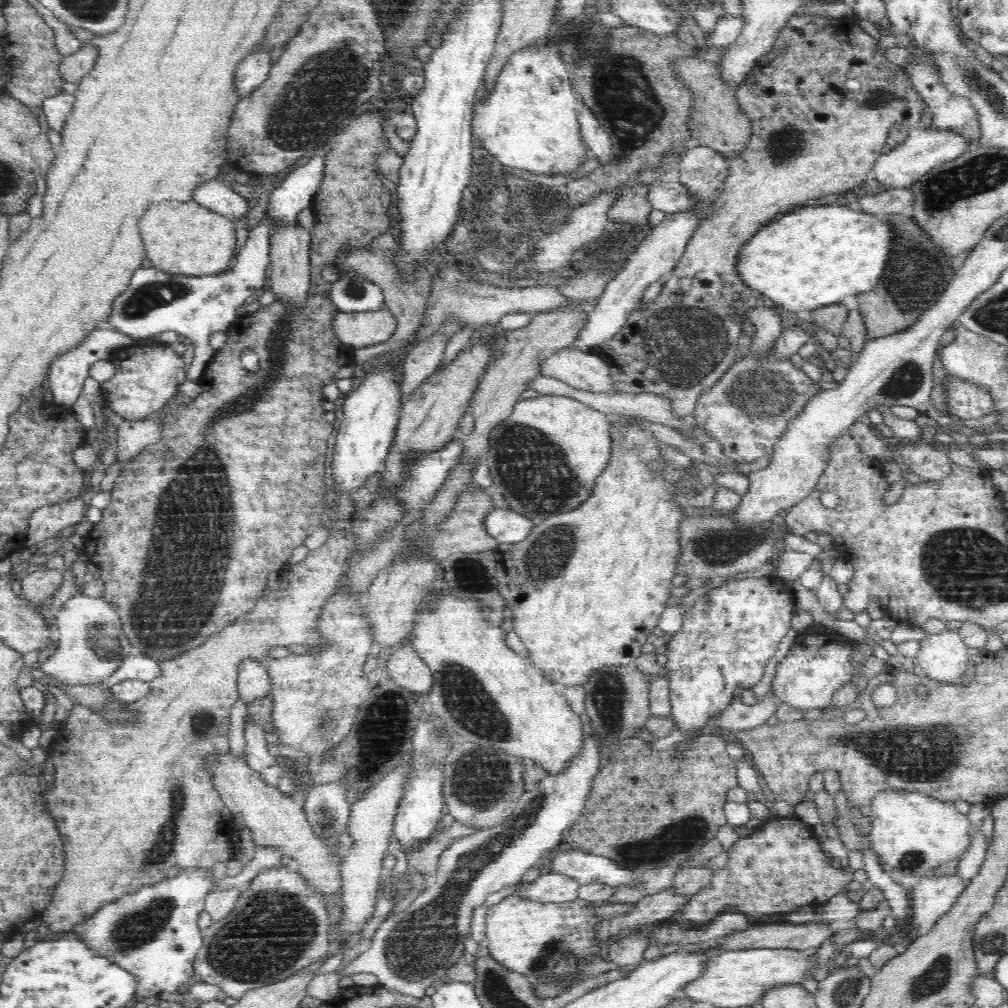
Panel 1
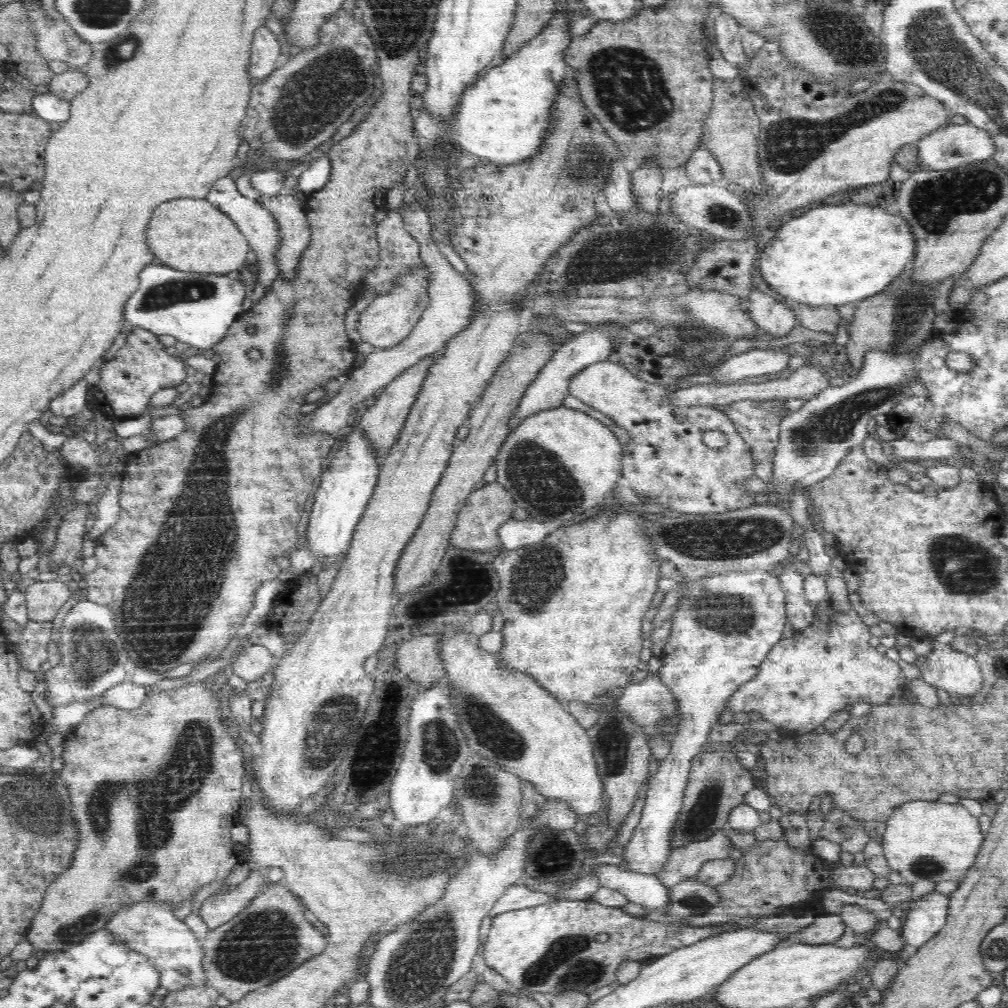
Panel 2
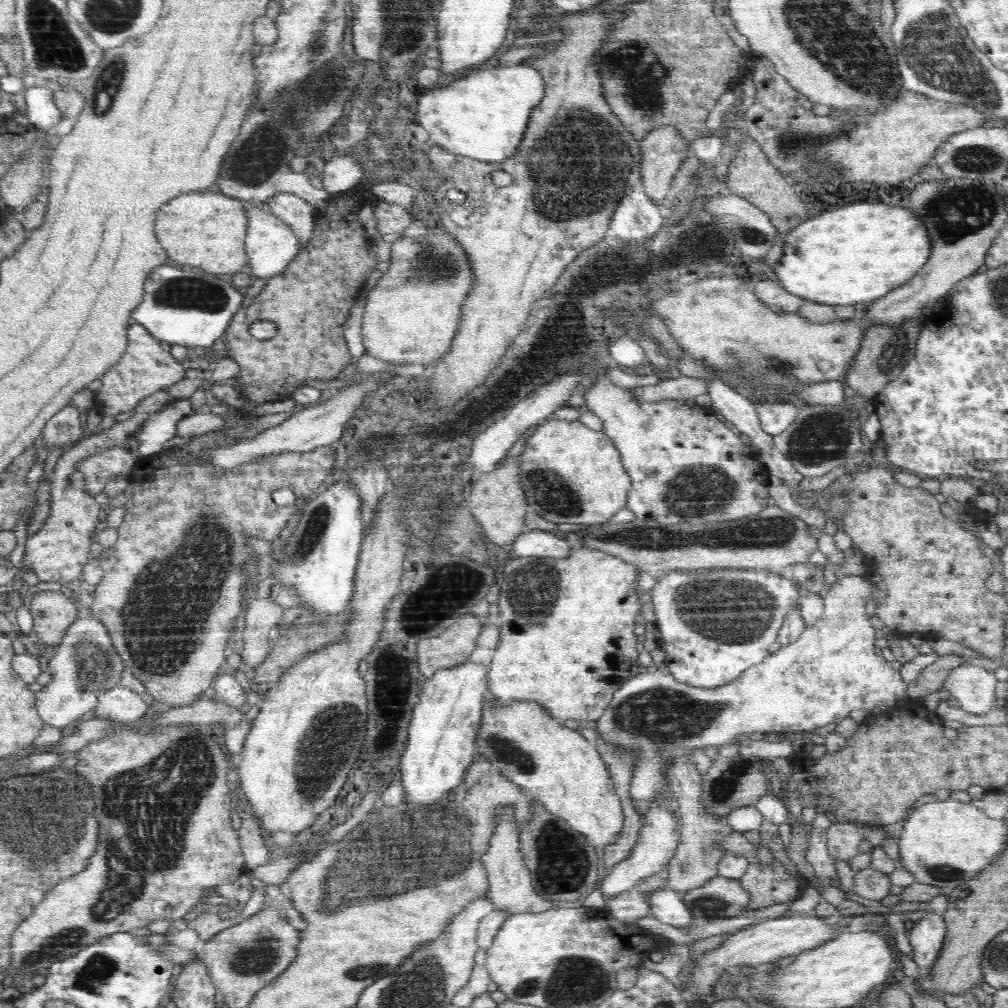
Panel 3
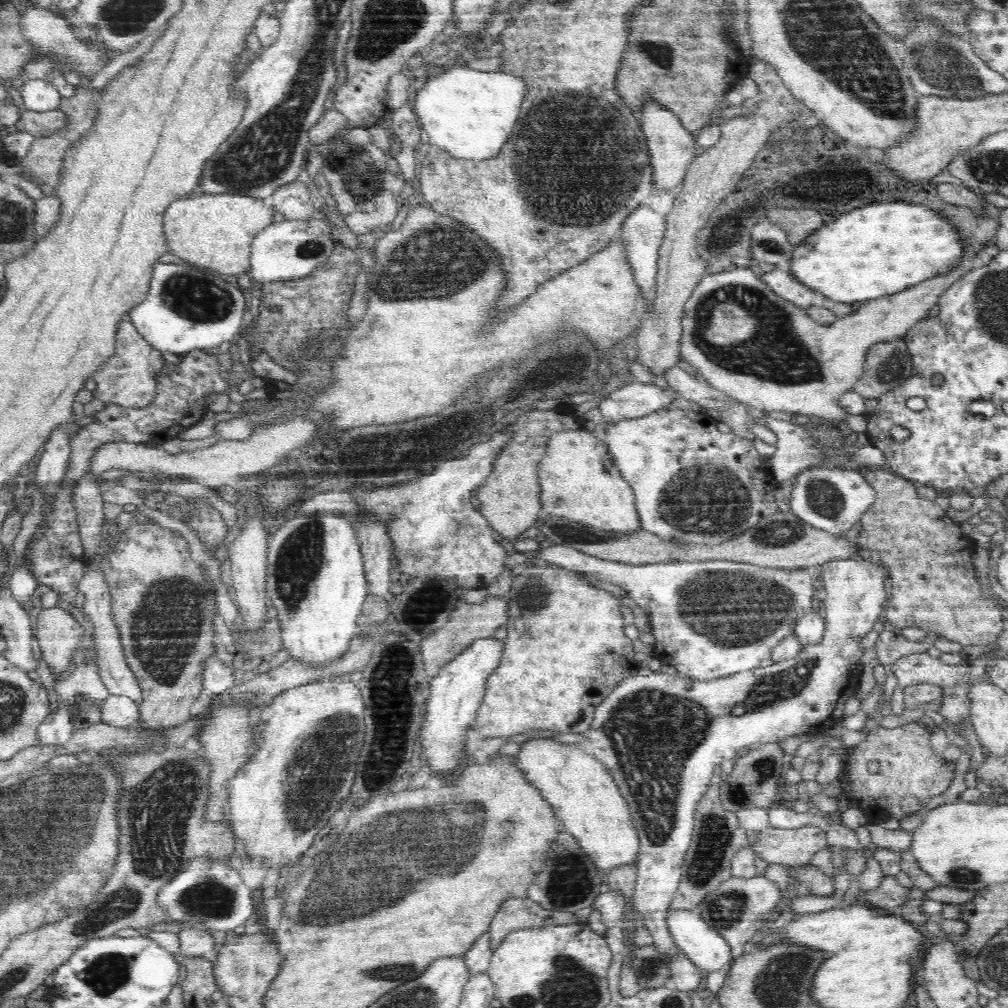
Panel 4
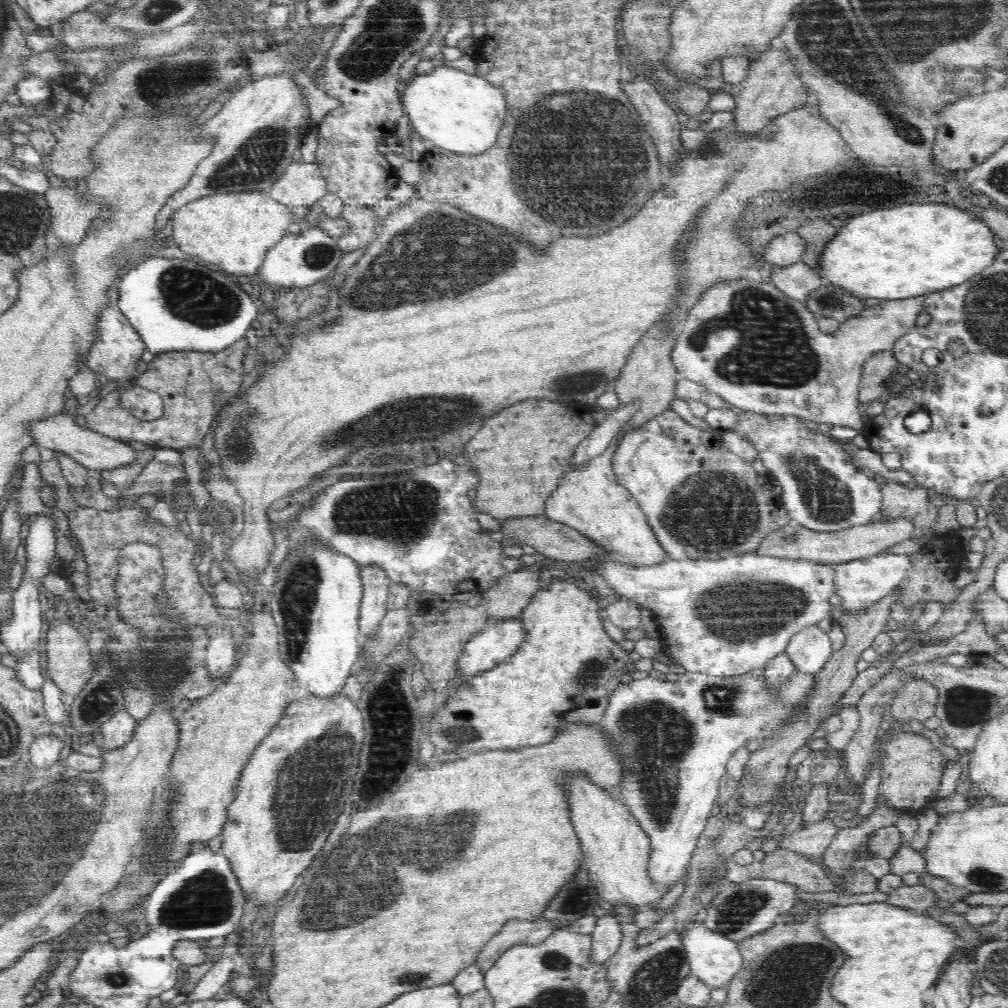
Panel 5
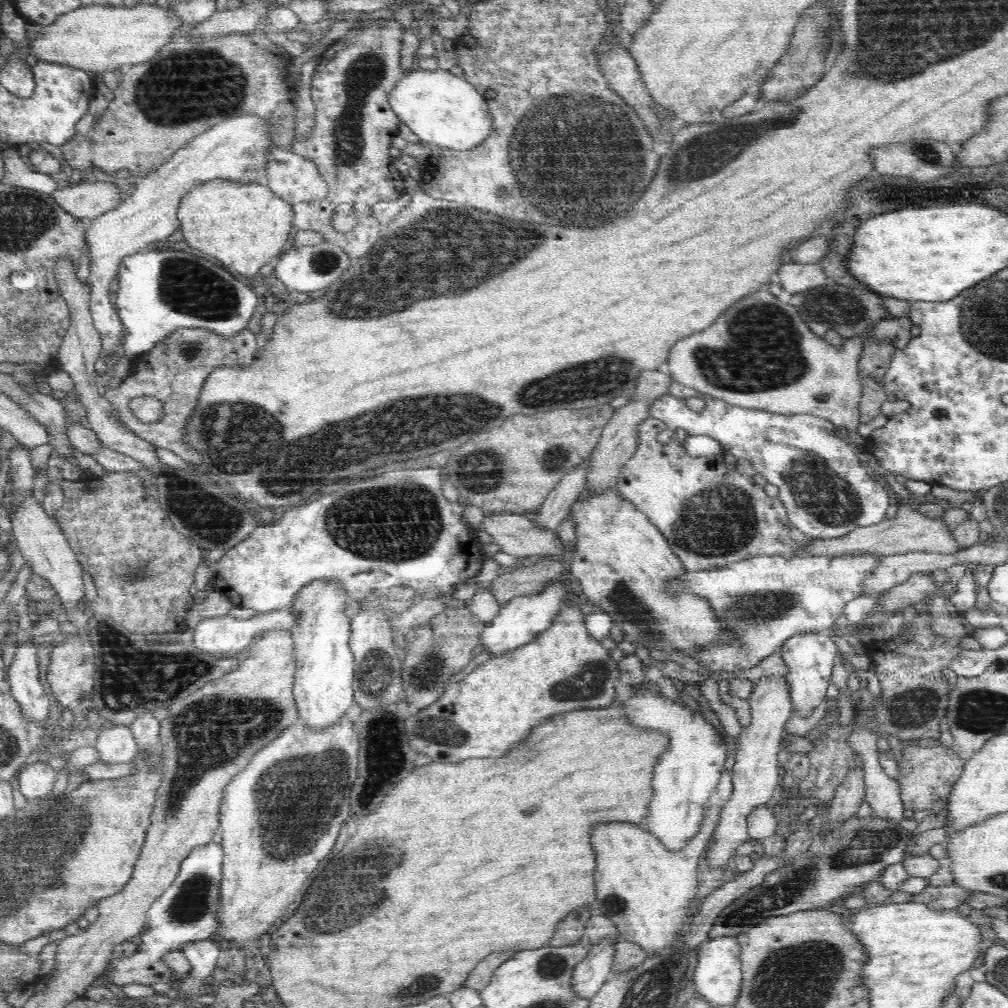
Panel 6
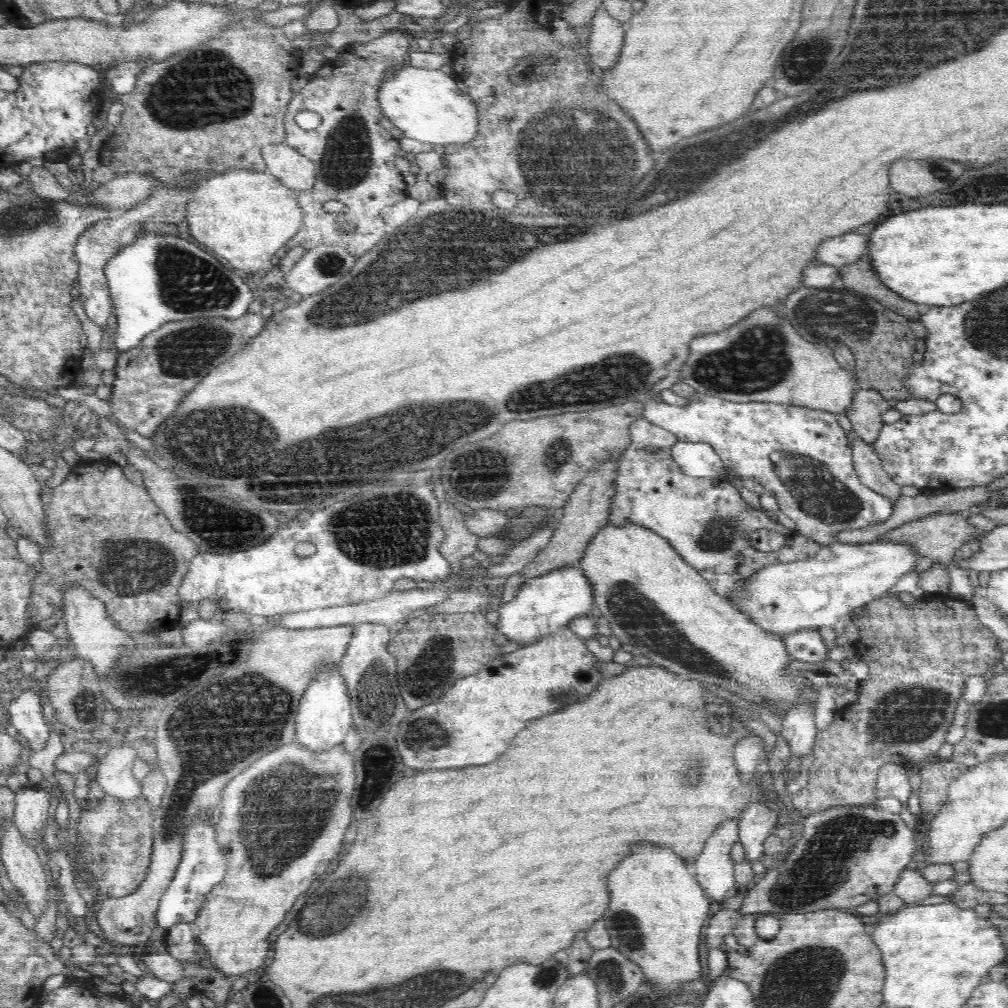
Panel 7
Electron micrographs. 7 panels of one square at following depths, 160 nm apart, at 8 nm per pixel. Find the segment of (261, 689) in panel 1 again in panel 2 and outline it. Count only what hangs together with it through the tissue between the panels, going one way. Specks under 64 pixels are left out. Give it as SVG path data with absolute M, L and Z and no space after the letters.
M247 645L236 655L232 664L232 674L240 677L246 683L254 682L269 673L274 665L274 656L264 646Z

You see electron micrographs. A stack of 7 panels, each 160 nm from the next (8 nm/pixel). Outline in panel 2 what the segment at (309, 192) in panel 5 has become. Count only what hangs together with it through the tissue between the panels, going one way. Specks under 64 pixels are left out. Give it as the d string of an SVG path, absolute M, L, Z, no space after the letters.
M261 196L257 201L260 206L266 208L272 215L273 222L276 222L279 244L275 248L277 278L283 278L285 282L294 282L298 276L300 258L311 241L310 223L304 212L304 203L295 196Z

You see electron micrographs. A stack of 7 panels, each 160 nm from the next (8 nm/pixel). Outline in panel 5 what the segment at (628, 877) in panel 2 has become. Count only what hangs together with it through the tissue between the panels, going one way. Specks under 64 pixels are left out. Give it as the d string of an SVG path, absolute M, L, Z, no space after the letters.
M693 921L681 927L680 935L682 935L682 946L690 973L711 989L728 987L732 976L742 968L743 960L737 942L726 938L723 934L708 930L704 924L693 924Z

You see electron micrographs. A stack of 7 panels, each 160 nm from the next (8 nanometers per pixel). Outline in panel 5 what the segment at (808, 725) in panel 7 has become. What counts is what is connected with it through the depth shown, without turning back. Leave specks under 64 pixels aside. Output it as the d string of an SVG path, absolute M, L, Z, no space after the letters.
M815 625L792 636L785 652L794 663L795 671L816 676L825 668L834 651L830 636Z

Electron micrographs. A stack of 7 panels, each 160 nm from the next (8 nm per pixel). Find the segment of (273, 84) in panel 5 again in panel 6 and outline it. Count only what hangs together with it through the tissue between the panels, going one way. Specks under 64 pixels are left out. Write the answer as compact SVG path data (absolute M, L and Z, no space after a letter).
M258 116L230 118L202 136L196 136L192 143L178 150L161 168L138 179L120 206L92 219L90 228L85 231L90 257L90 274L86 283L91 286L89 309L93 325L102 339L100 356L105 357L108 363L113 361L110 352L116 350L116 346L120 346L124 340L122 321L115 304L110 303L110 284L123 258L146 250L148 244L160 242L180 228L177 212L184 196L188 196L192 188L202 186L212 178L226 178L237 184L260 182L258 174L268 168L268 162L264 160L268 158L266 148L270 146L272 140L266 136L264 120Z

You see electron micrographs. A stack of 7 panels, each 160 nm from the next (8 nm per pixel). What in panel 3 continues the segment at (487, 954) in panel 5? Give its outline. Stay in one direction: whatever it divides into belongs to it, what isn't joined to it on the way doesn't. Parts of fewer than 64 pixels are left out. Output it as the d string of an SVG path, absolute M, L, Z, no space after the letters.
M506 806L498 814L496 828L492 832L492 838L488 842L486 851L480 854L480 860L484 863L484 869L488 873L488 893L492 906L495 910L505 912L507 916L512 914L538 914L544 910L552 910L555 907L553 902L544 900L538 896L531 884L529 870L524 866L524 855L521 853L521 844L517 824L513 817L513 808Z

